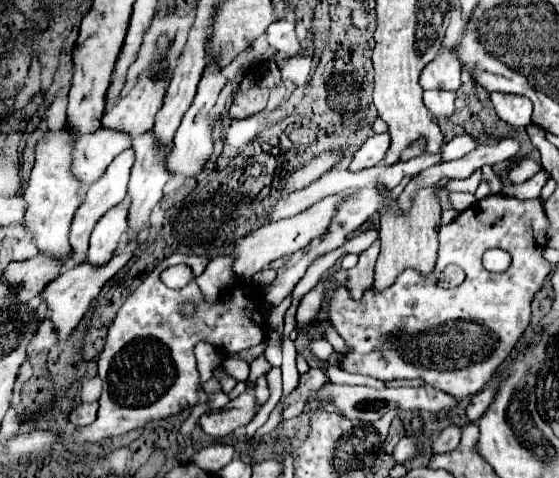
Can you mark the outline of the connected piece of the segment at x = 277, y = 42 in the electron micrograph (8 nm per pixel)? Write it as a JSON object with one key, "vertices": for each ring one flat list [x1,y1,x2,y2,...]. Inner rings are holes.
{"vertices":[[281,18,277,22,271,22,267,28,267,34,269,34,269,44,275,50,281,50,289,56,297,54,301,50,301,44,299,44,299,38,295,32,295,24,289,20]]}

